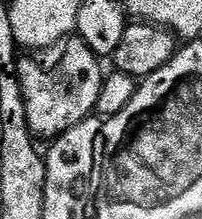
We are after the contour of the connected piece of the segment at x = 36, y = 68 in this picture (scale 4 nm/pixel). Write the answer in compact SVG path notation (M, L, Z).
M75 35L65 37L41 55L24 56L18 60L18 75L33 136L53 140L93 114L106 75L103 62L86 47L84 40Z

